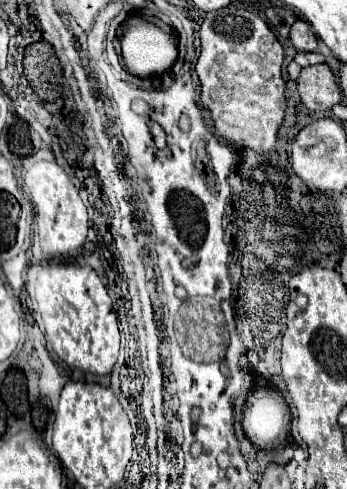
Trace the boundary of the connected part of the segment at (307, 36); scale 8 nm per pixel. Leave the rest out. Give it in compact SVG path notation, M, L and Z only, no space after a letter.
M295 20L295 24L291 26L291 42L297 50L303 52L315 52L317 50L317 36L313 34L311 26L305 20Z

